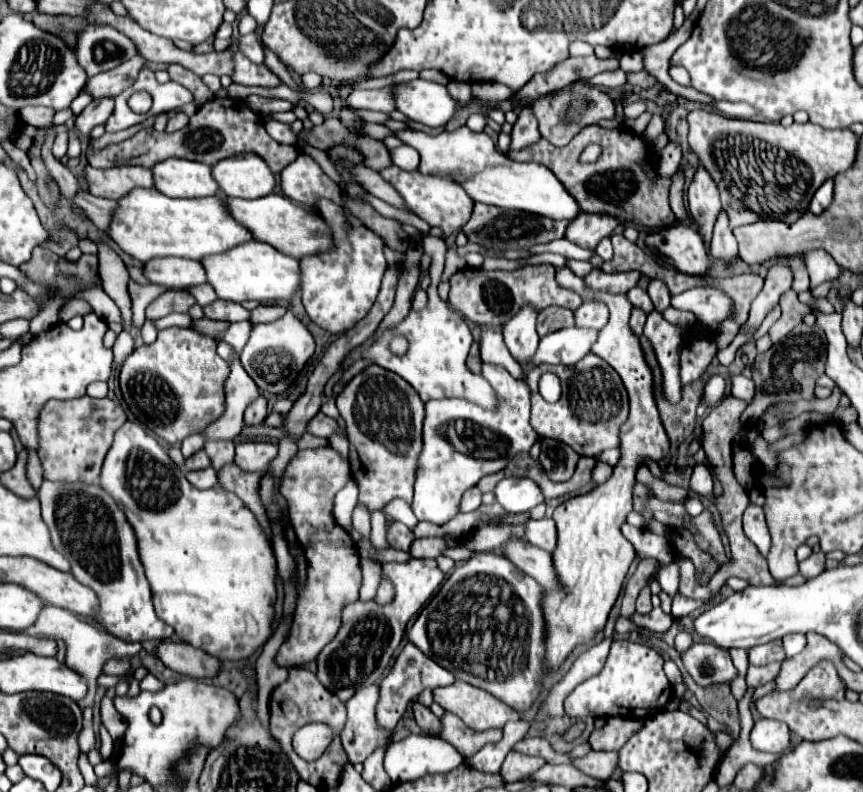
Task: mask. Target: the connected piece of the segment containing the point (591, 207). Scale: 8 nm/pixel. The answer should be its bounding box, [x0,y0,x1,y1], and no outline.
[507,126,675,228]

